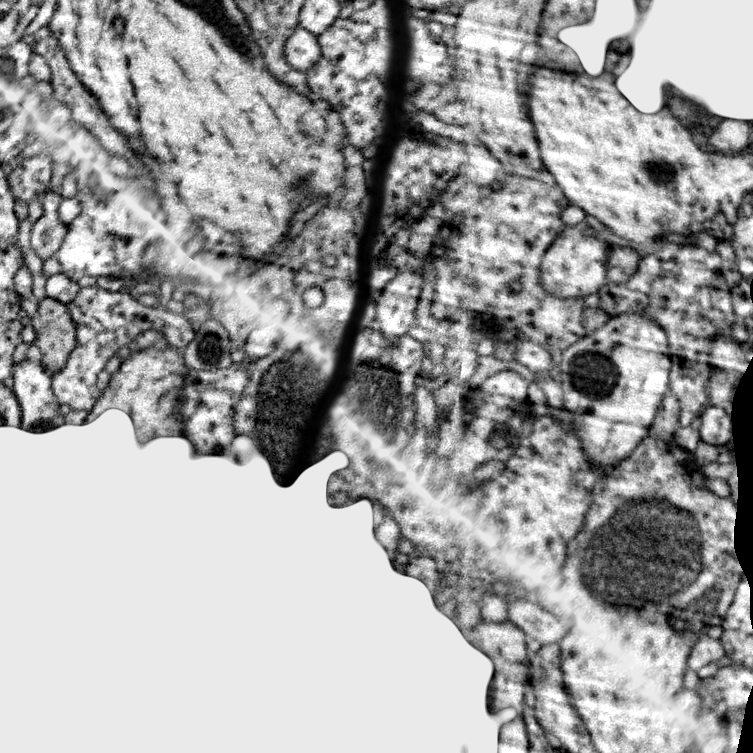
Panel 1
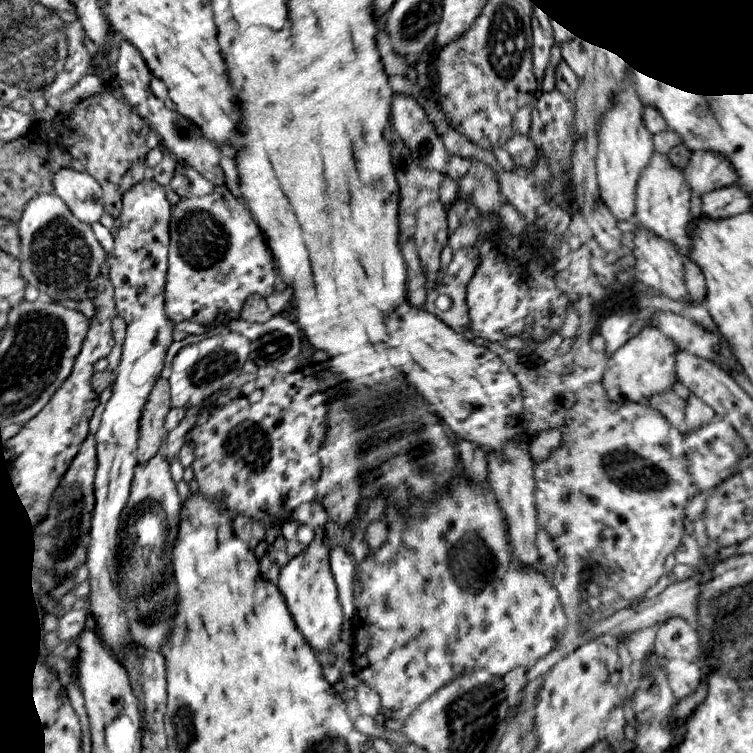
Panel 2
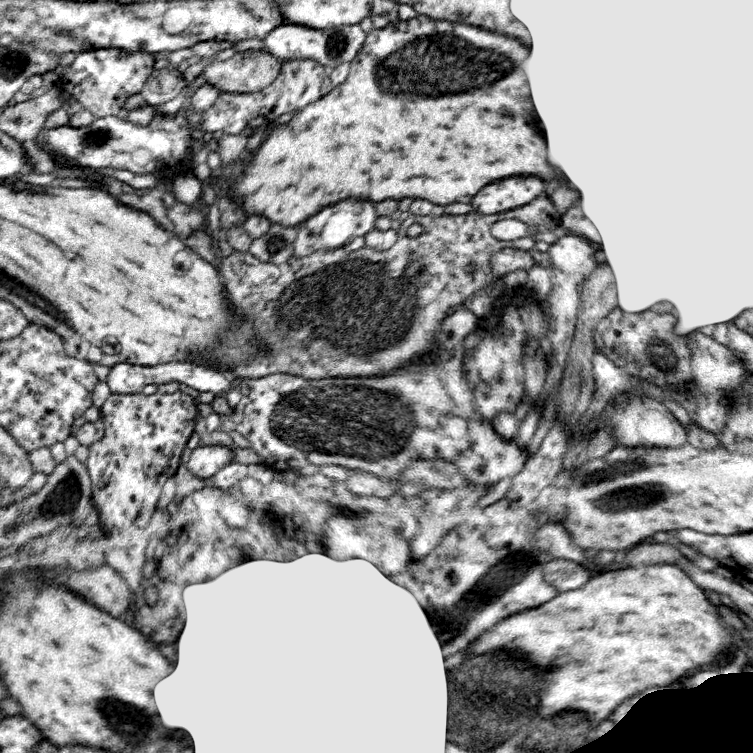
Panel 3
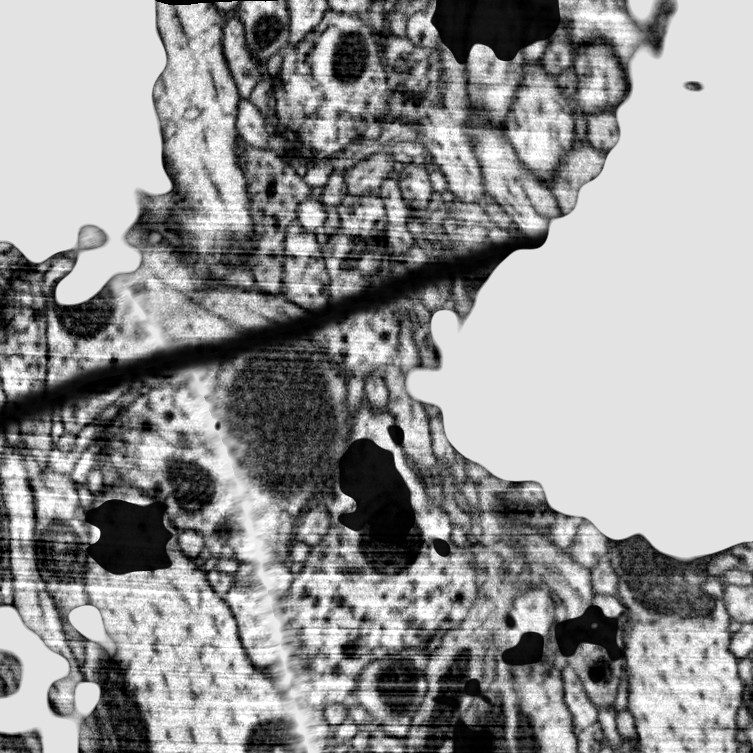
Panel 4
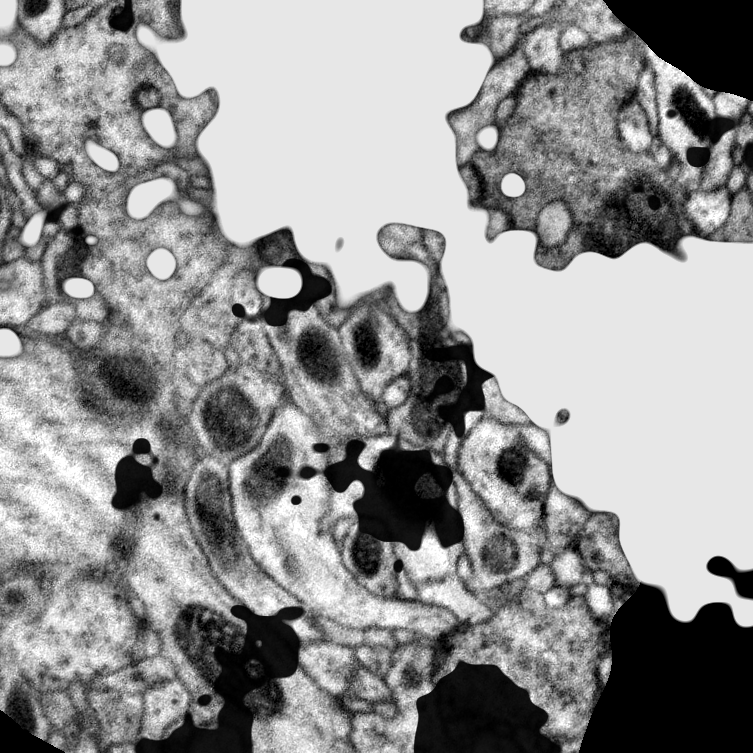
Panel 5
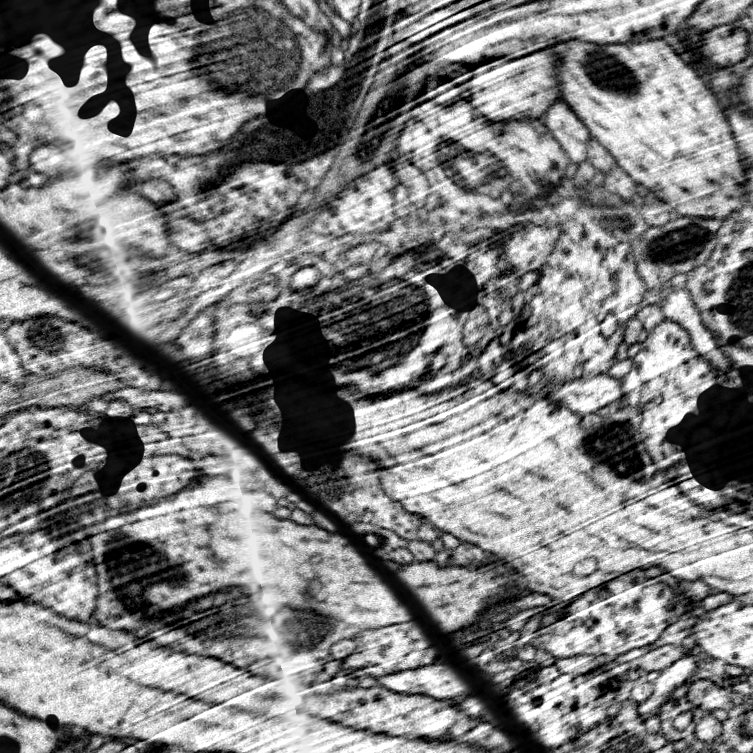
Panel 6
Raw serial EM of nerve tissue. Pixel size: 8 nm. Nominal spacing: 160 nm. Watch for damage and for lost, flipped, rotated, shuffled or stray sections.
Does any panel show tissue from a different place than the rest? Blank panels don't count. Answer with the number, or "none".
5

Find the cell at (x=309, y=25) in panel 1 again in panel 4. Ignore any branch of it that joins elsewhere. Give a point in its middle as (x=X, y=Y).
(x=243, y=70)

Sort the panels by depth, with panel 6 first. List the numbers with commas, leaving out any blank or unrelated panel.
6, 3, 1, 4, 2

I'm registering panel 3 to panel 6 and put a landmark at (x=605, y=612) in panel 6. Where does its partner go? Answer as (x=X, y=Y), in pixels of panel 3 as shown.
(x=71, y=167)

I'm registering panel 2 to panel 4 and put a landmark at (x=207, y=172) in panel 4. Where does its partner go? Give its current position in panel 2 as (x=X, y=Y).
(x=332, y=150)

